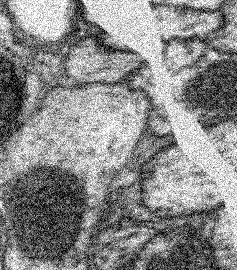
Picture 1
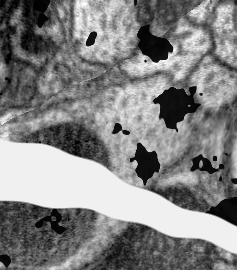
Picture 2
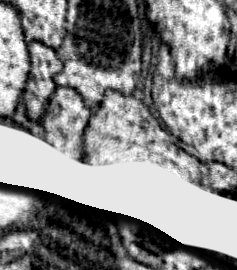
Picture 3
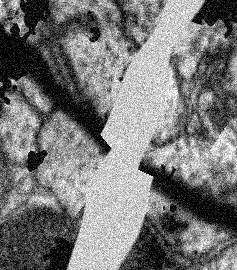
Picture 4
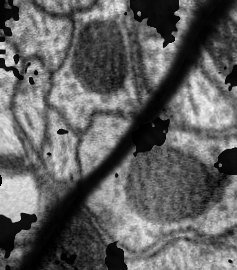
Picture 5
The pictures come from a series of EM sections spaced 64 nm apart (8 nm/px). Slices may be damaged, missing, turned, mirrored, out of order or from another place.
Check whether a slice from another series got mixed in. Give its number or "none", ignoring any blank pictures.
none

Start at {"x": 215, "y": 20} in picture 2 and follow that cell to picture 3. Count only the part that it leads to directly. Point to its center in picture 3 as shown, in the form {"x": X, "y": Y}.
{"x": 45, "y": 65}

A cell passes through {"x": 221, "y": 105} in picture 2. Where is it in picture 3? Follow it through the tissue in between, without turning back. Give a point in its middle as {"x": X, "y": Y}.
{"x": 66, "y": 123}

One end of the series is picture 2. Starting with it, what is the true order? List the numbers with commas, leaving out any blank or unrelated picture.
2, 1, 5, 4, 3

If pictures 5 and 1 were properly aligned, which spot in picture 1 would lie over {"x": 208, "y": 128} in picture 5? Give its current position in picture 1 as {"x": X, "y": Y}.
{"x": 93, "y": 253}

